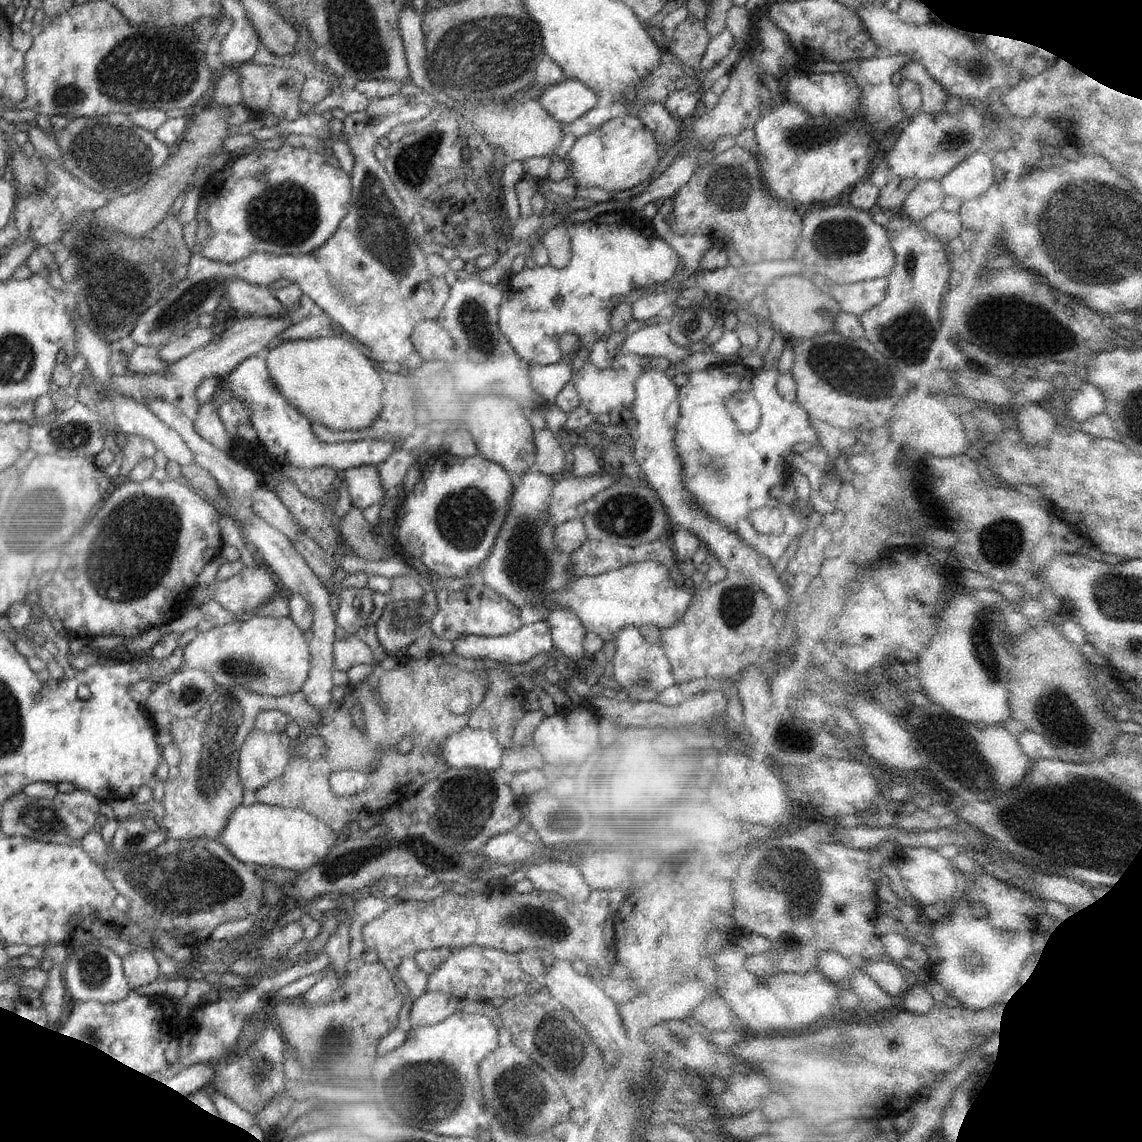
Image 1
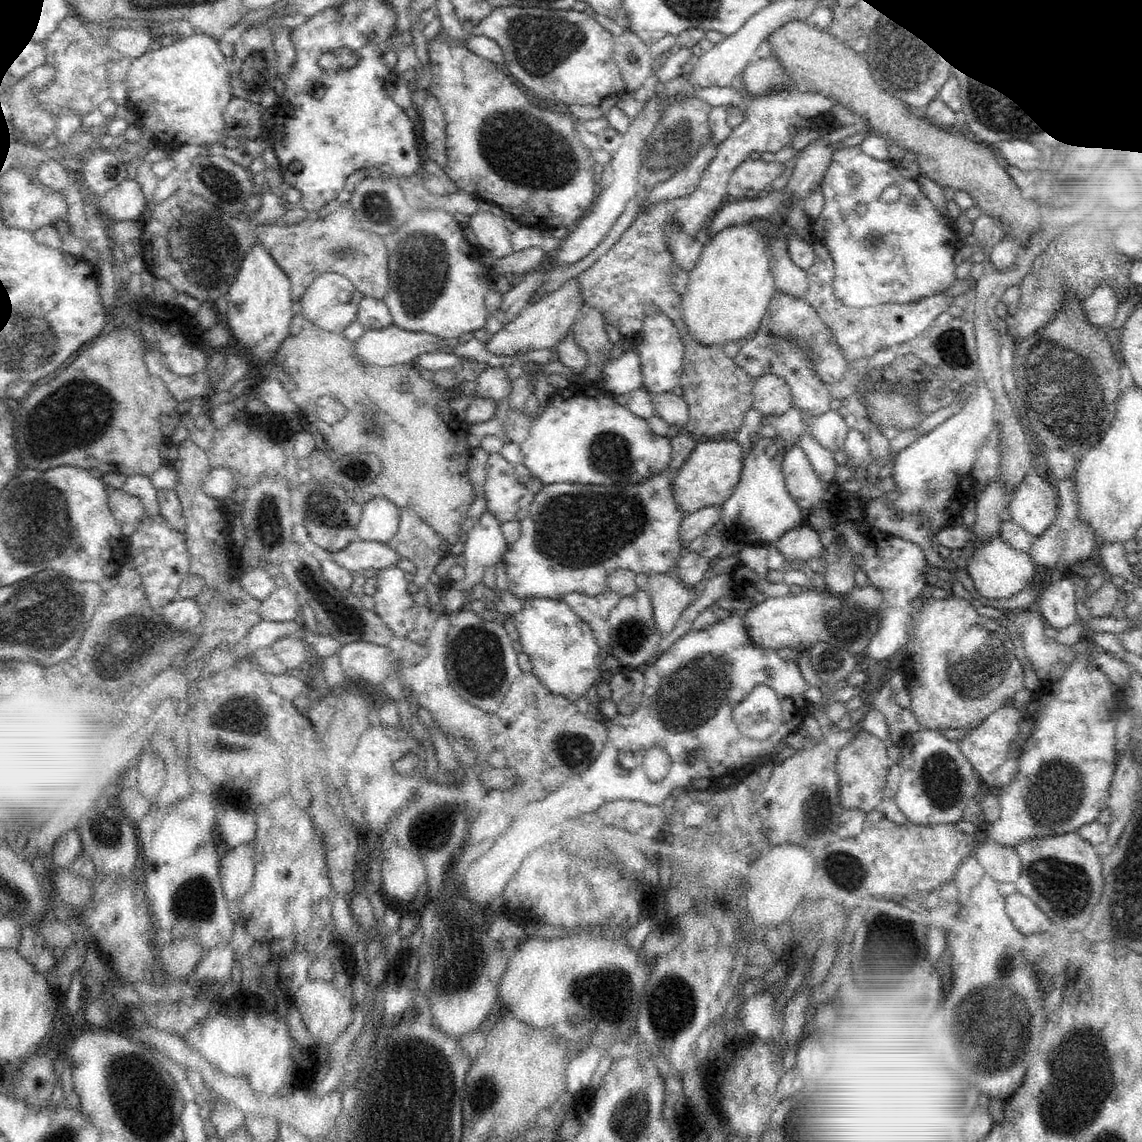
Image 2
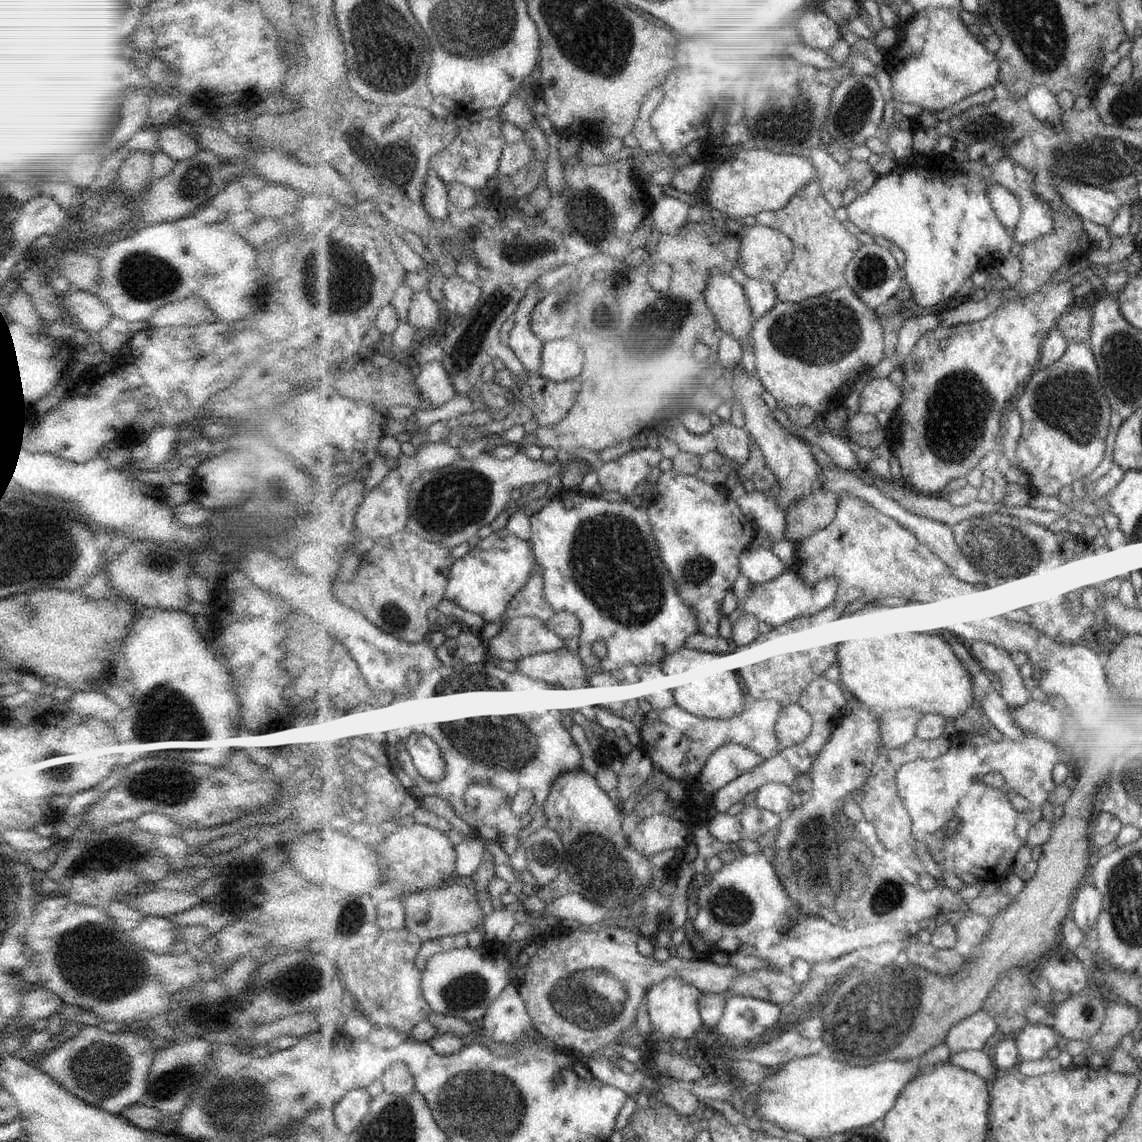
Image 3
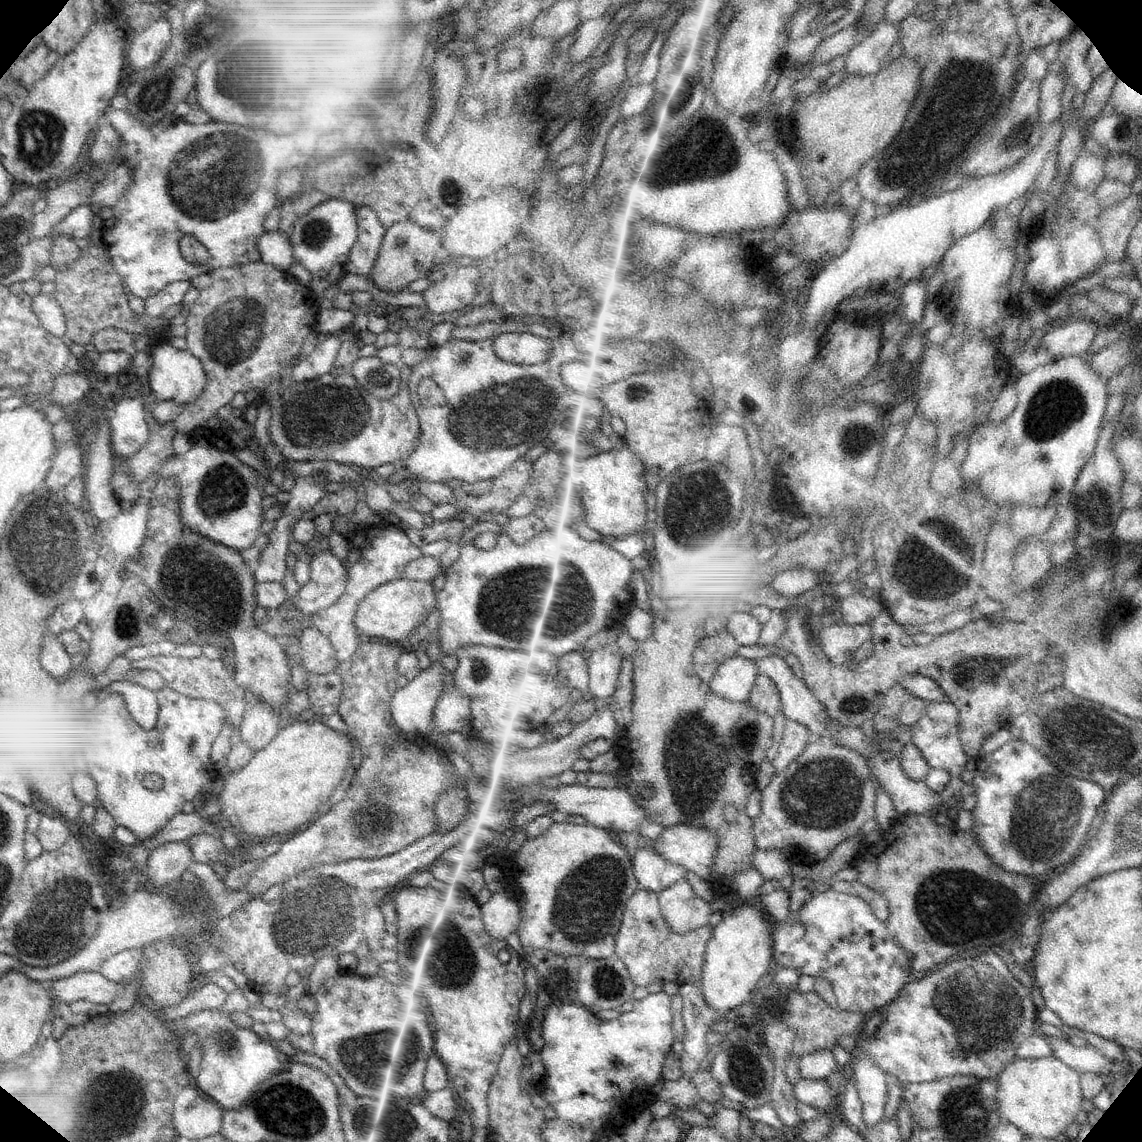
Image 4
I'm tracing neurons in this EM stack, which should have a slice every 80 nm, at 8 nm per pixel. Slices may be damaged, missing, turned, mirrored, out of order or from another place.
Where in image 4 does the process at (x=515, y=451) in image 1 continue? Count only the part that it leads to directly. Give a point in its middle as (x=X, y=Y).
(x=392, y=612)

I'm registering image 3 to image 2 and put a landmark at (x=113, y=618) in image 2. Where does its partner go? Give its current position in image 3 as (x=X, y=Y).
(x=406, y=121)

